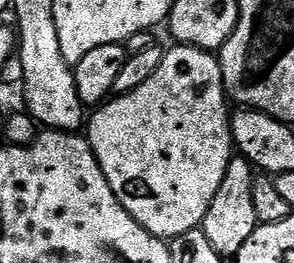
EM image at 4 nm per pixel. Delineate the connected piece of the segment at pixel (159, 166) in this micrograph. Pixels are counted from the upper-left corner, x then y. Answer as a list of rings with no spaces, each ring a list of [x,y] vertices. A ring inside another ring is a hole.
[[[181,44],[171,46],[171,49],[168,47],[164,51],[161,66],[157,66],[157,71],[154,72],[153,78],[149,78],[149,82],[141,82],[141,86],[137,86],[137,90],[124,92],[108,99],[106,104],[90,113],[85,135],[91,141],[91,149],[95,152],[97,162],[105,174],[109,186],[113,186],[113,194],[117,194],[121,206],[125,206],[125,210],[129,210],[129,214],[133,214],[133,218],[145,231],[153,233],[164,242],[170,242],[175,237],[202,225],[205,214],[213,202],[213,194],[217,194],[217,186],[221,186],[221,178],[225,178],[225,170],[233,155],[231,116],[229,111],[227,112],[227,104],[229,105],[229,97],[227,91],[223,89],[223,71],[219,65],[218,55],[200,48],[191,48],[188,44]]]

